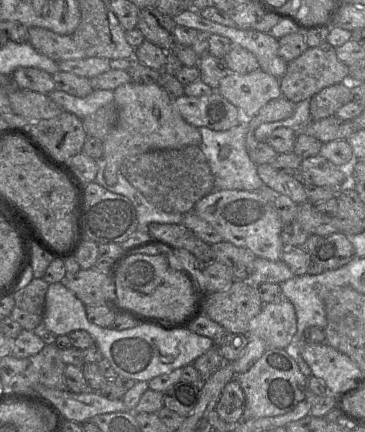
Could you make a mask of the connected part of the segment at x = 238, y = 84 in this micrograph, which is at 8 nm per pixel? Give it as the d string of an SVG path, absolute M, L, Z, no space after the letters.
M260 68L246 74L229 73L215 91L235 105L244 119L251 119L267 102L282 97L280 79Z

